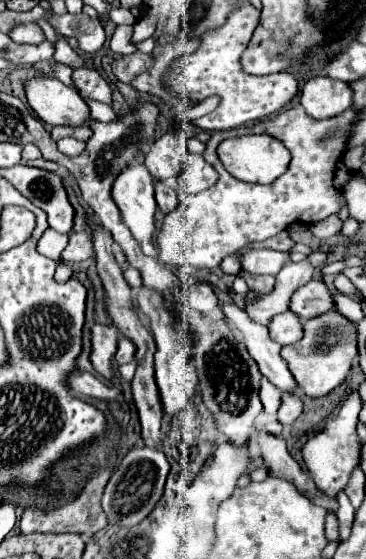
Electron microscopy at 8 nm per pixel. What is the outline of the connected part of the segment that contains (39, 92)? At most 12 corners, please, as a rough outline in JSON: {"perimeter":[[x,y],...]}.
{"perimeter":[[56,78],[26,82],[36,116],[50,126],[82,126],[90,108]]}

